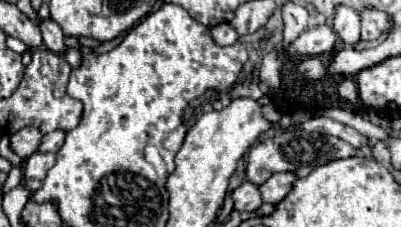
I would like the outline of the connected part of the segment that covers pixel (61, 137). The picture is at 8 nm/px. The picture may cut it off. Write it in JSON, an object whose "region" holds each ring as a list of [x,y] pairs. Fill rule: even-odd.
{"region":[[[61,129],[51,131],[51,133],[43,135],[39,151],[53,151],[53,153],[57,153],[57,149],[61,149],[63,141],[65,141],[65,131],[61,131]]]}

